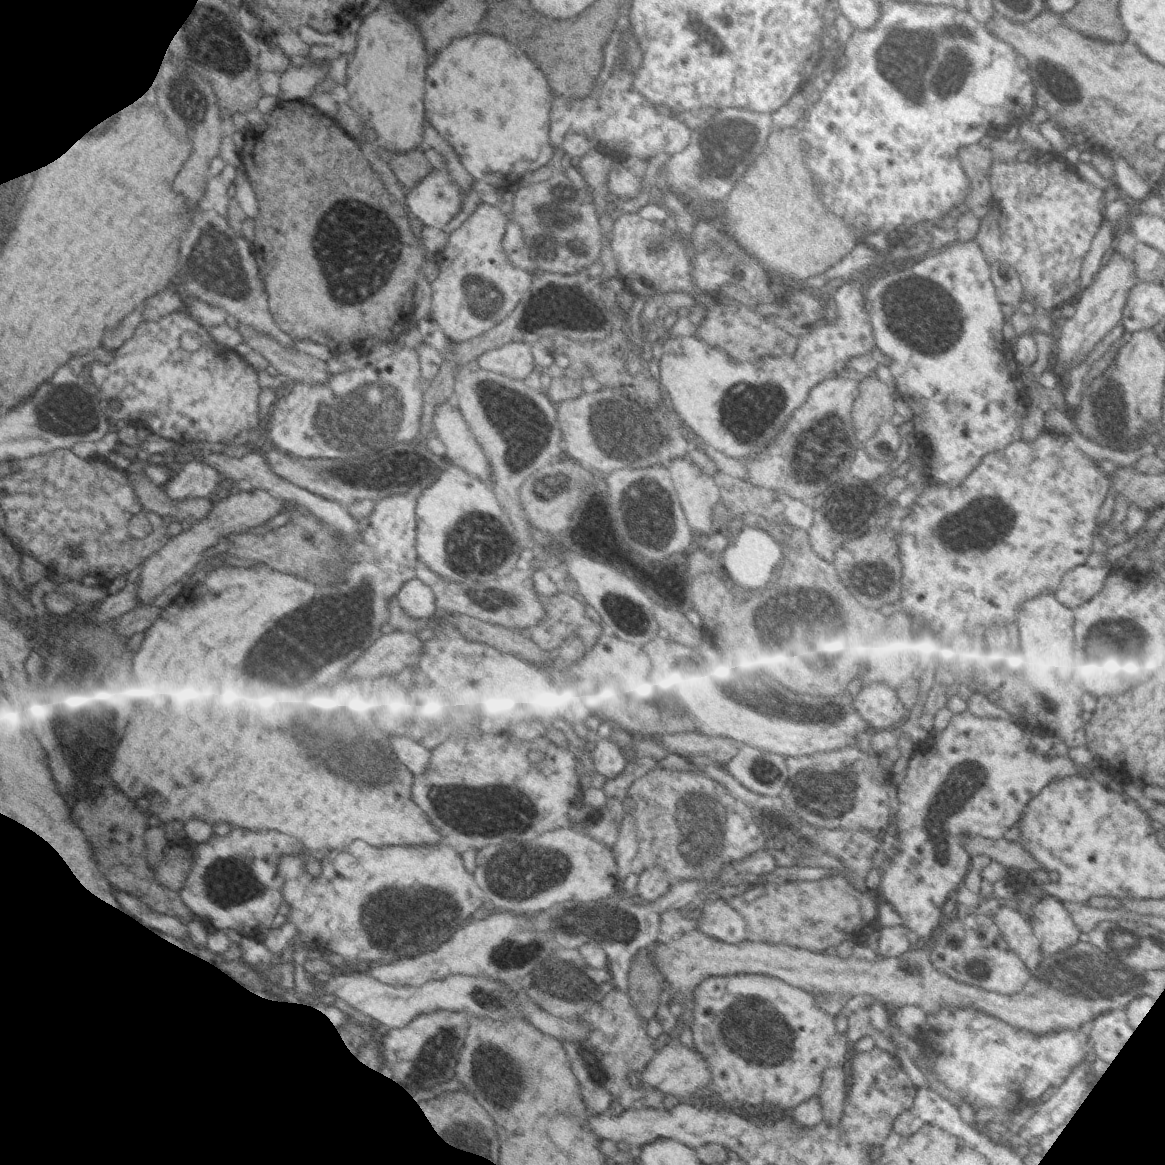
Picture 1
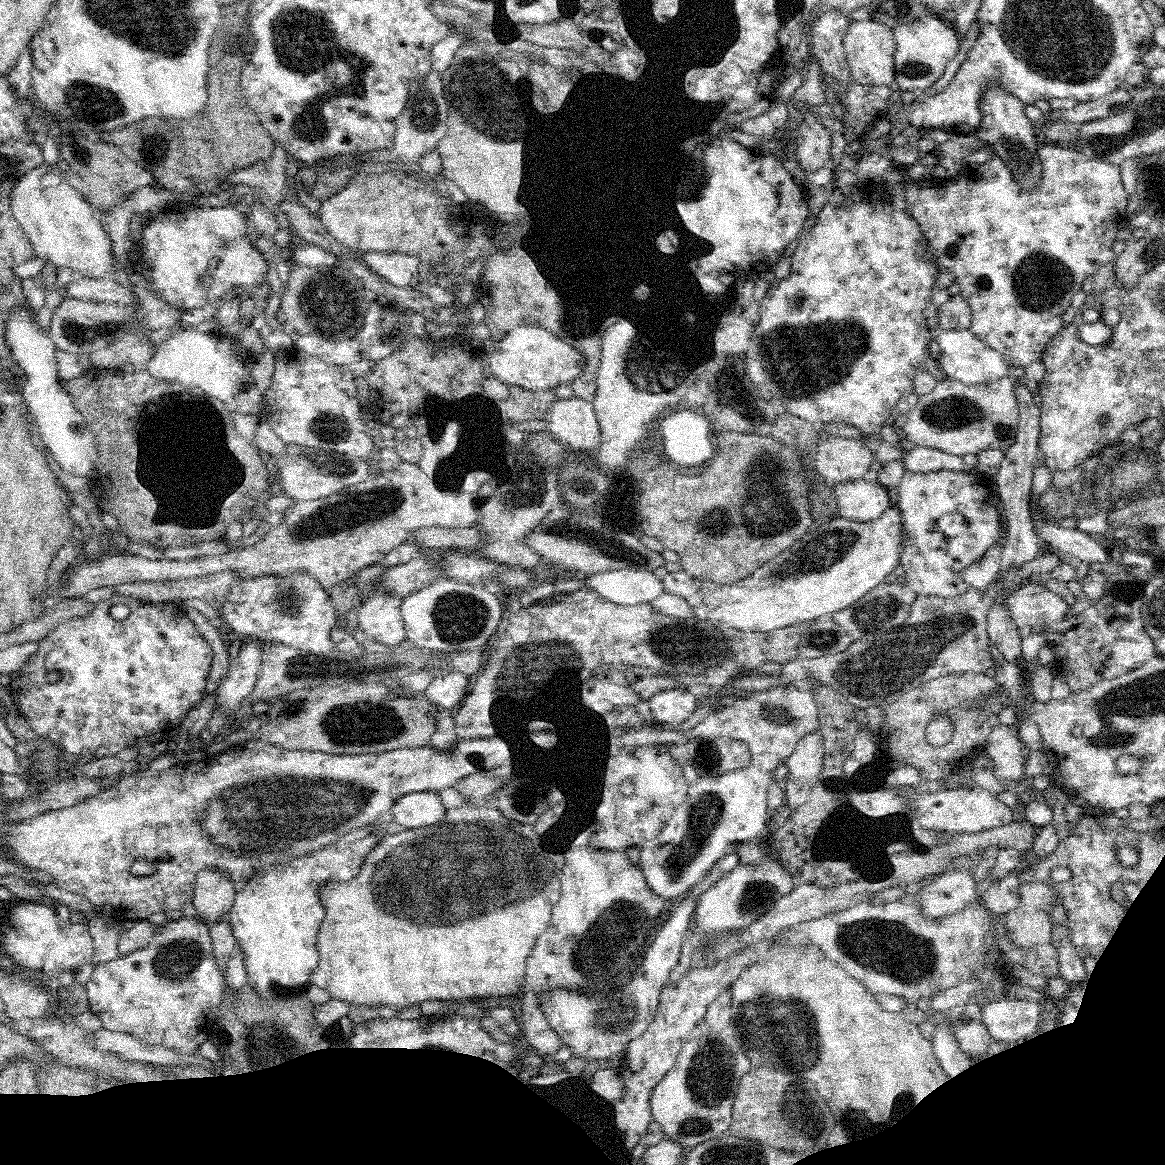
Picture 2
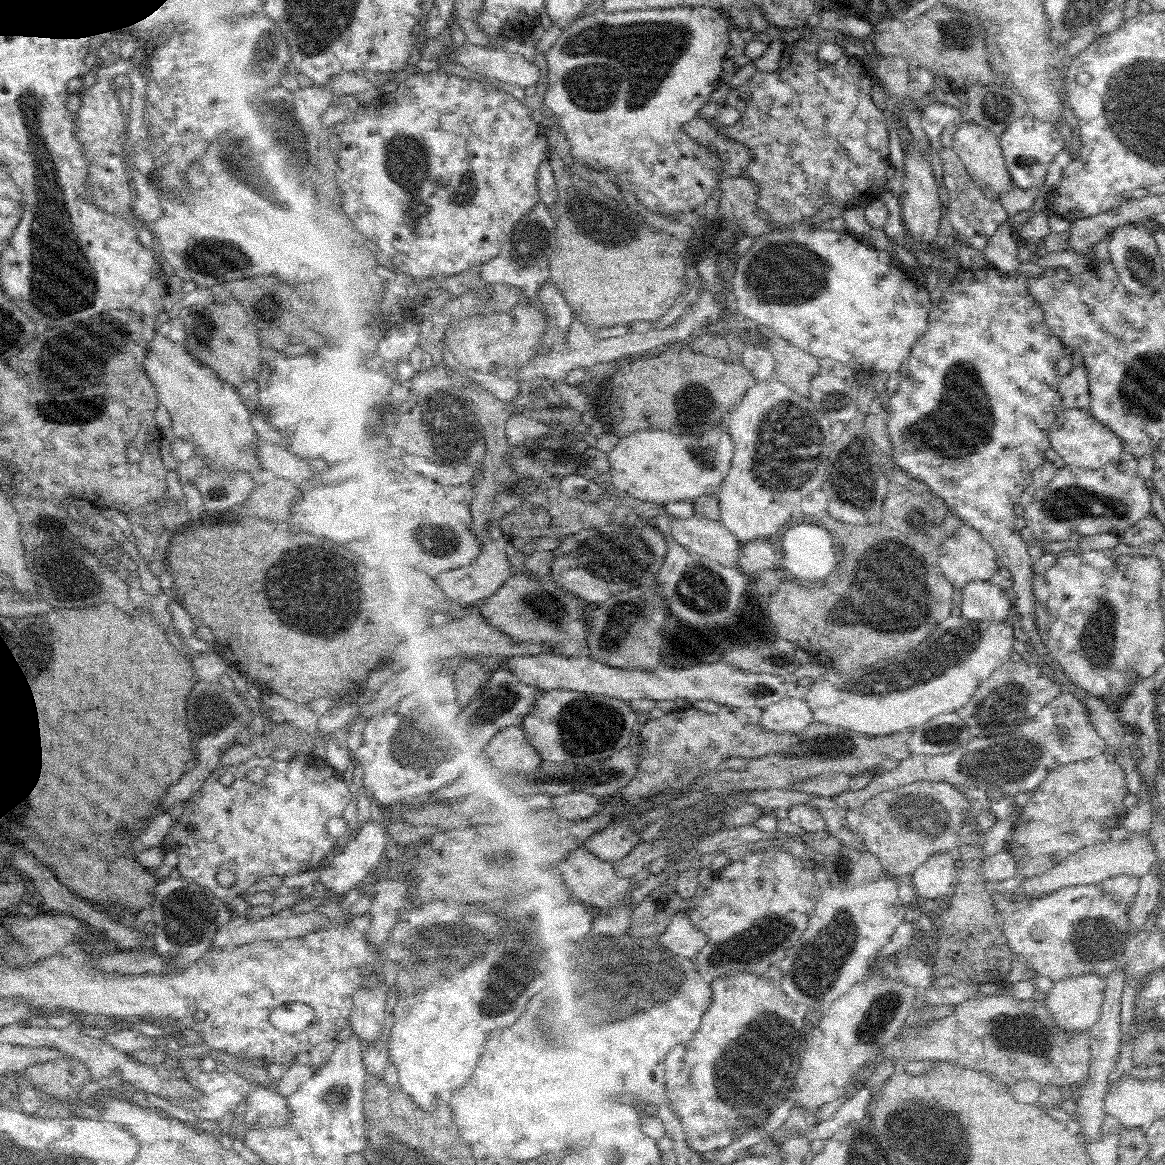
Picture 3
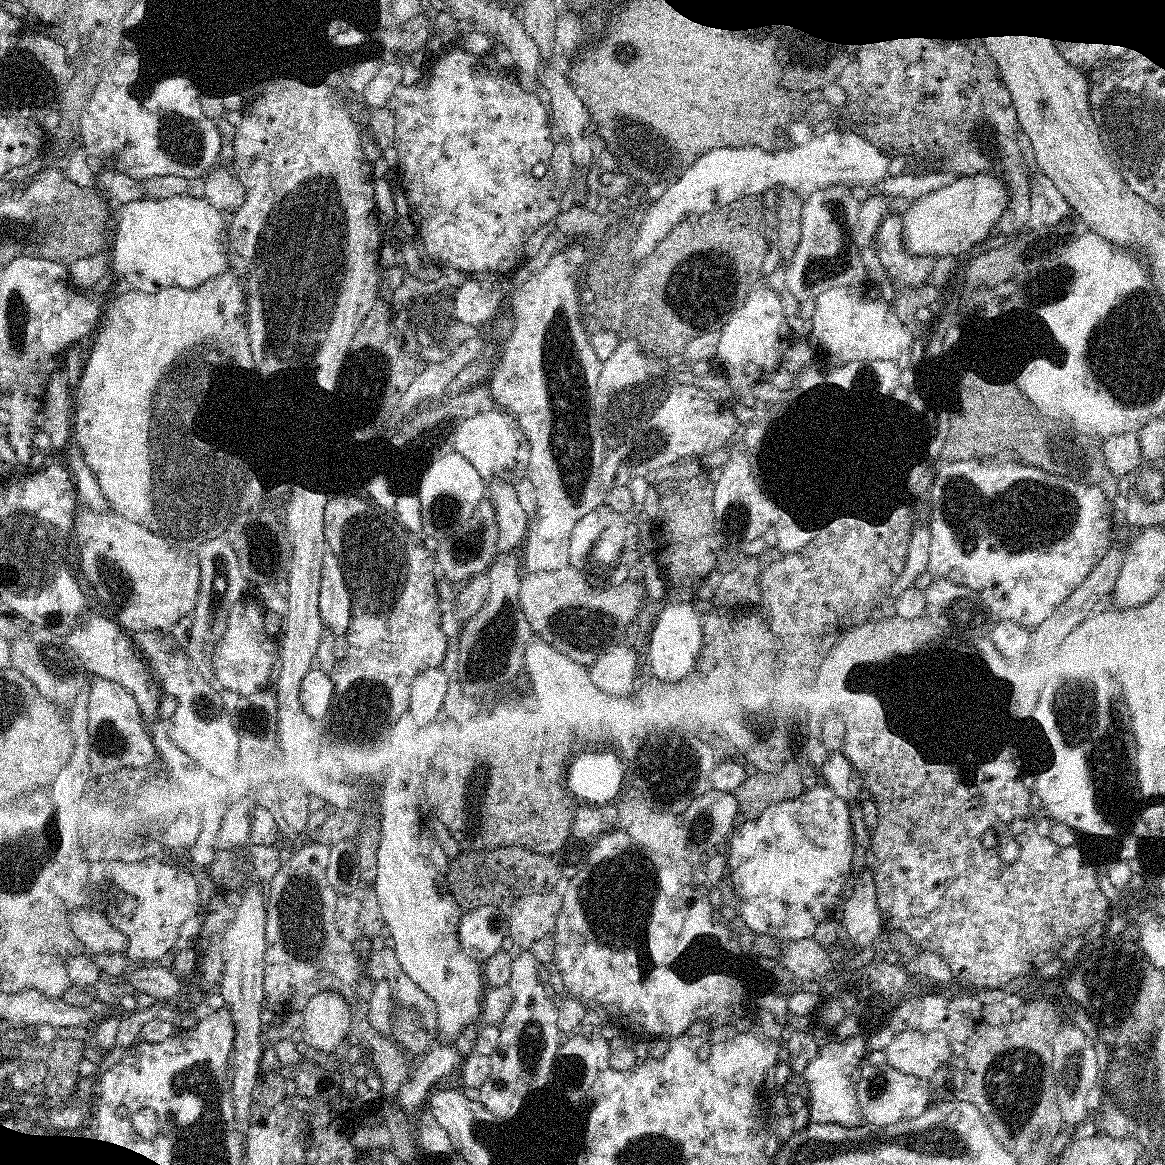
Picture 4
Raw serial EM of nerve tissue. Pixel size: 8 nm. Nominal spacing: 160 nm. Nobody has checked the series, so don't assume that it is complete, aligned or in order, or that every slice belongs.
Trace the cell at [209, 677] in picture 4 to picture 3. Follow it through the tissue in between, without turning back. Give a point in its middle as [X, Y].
[680, 938]

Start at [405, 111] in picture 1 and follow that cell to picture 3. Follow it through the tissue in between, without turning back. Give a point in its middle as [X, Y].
[207, 413]

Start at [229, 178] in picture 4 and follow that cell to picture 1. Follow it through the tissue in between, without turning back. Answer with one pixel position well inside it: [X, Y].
[177, 559]

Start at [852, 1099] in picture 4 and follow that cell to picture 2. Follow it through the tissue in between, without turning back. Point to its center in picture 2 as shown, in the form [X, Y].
[1073, 33]

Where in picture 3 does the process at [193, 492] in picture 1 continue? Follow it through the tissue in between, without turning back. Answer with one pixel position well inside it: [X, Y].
[353, 866]

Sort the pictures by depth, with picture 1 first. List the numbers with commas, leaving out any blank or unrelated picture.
1, 3, 2, 4

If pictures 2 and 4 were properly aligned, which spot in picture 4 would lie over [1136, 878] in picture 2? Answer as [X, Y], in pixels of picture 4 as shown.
[39, 1092]

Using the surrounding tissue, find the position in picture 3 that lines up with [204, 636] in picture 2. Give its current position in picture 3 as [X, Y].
[344, 783]

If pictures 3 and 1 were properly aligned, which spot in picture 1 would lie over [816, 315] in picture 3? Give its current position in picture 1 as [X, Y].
[918, 373]

